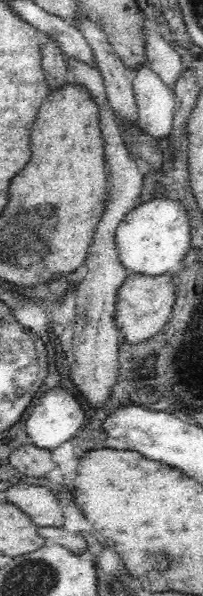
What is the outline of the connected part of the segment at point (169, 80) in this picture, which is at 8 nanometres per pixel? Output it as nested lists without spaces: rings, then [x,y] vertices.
[[[150,26],[145,32],[145,41],[146,64],[166,86],[174,90],[181,71],[181,56],[162,38],[154,26]]]

